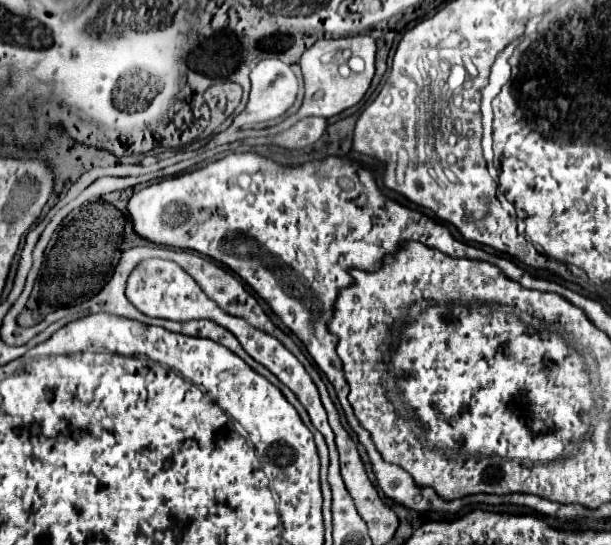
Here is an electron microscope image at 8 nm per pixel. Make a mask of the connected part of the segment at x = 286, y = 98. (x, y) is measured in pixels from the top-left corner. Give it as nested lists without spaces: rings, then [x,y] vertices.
[[[263,59],[251,71],[249,101],[247,101],[245,111],[235,117],[233,127],[243,129],[243,127],[251,127],[255,123],[277,119],[295,103],[295,97],[297,97],[297,77],[291,71],[291,67],[279,59]]]

